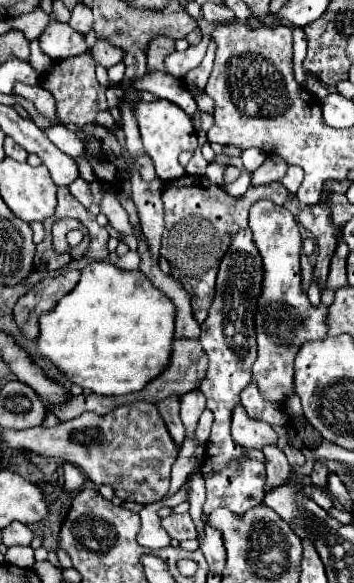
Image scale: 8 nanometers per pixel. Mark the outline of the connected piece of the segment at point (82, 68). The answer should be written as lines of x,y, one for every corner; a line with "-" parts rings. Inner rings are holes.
98,39
96,45
90,49
90,53
76,55
76,57
70,57
70,59
60,59
56,63
56,69
48,77
44,77
42,87
48,89
54,95
56,105
58,105
58,117
64,125
74,123
74,125
82,127
86,123
94,123
96,115
100,111
108,109
104,87
98,85
94,69
96,69
96,65
102,65
109,69
120,59
122,59
122,51
118,51
118,47
114,47
112,43
106,43
106,39

